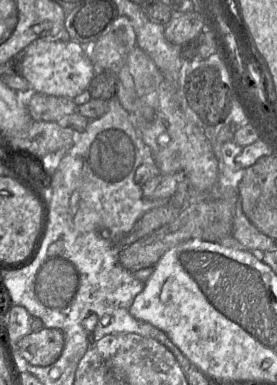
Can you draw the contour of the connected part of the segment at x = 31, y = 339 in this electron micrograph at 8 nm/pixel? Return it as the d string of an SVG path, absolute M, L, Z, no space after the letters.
M59 329L31 332L16 344L16 351L32 366L52 365L60 357L64 336Z

